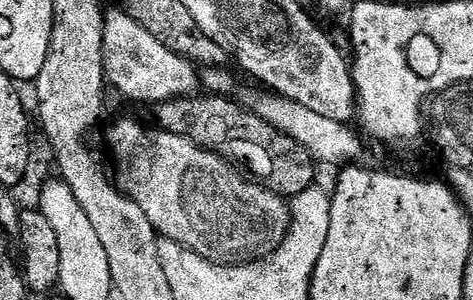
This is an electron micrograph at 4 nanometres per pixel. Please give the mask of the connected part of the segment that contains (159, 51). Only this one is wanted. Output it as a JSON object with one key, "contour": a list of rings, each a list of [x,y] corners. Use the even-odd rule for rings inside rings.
{"contour":[[[112,17],[105,20],[105,27],[103,29],[103,49],[102,53],[105,55],[105,62],[109,64],[105,68],[105,82],[110,87],[114,86],[120,94],[126,99],[135,99],[138,103],[151,103],[157,105],[159,103],[169,103],[171,99],[182,99],[189,96],[191,93],[200,87],[200,75],[196,70],[195,64],[186,56],[178,54],[177,51],[171,49],[162,39],[155,43],[150,49],[142,51],[146,39],[143,36],[144,28],[138,22],[131,18],[120,17],[120,19],[112,19]]]}

